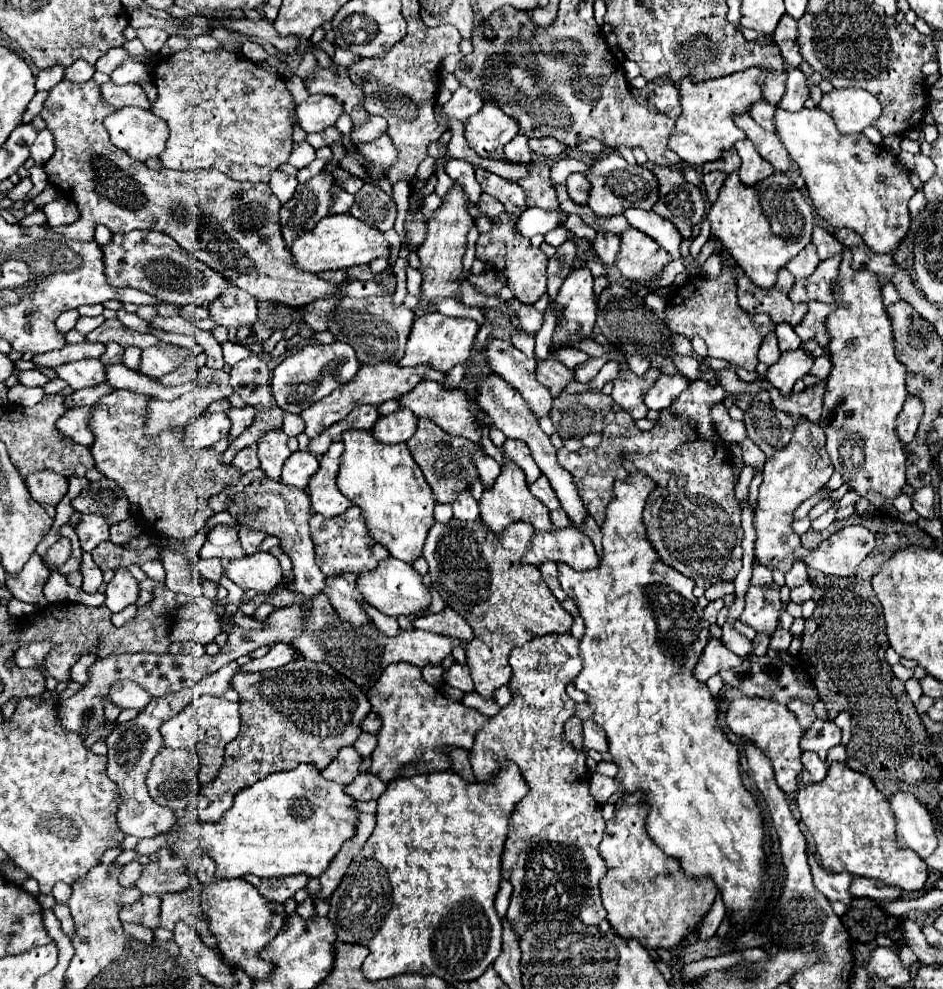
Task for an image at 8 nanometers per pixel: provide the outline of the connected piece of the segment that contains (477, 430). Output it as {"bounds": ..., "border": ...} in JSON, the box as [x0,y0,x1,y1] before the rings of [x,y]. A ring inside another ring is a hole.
{"bounds":[397,381,481,443],"border":[[[421,381],[407,395],[399,397],[397,403],[399,403],[399,409],[409,409],[417,417],[431,419],[435,425],[443,427],[443,431],[447,431],[449,435],[461,435],[465,439],[471,439],[473,443],[477,443],[481,439],[481,423],[469,411],[469,401],[463,391],[445,389],[441,383],[435,383],[435,381]]]}

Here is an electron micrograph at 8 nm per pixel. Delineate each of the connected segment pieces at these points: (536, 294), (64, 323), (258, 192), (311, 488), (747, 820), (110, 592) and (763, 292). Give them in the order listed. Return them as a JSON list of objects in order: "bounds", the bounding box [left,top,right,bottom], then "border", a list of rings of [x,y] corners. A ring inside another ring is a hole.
[{"bounds":[477,211,547,305],"border":[[[504,211],[503,215],[491,219],[491,231],[481,235],[477,241],[477,259],[483,263],[491,263],[495,271],[503,273],[507,279],[507,287],[521,303],[533,305],[547,291],[547,257],[541,249],[531,245],[529,237],[518,233],[514,225],[519,217],[521,213]]]},{"bounds":[57,311,79,333],"border":[[[65,311],[65,313],[57,319],[57,329],[59,329],[61,333],[67,333],[67,331],[71,331],[71,329],[75,327],[77,319],[79,319],[79,313],[77,313],[77,311]]]},{"bounds":[41,81,387,307],"border":[[[61,81],[49,91],[41,117],[47,121],[47,129],[55,135],[57,151],[43,169],[51,185],[55,185],[59,191],[67,191],[67,195],[75,199],[81,217],[71,225],[51,227],[46,224],[48,230],[61,233],[63,237],[73,239],[73,241],[93,241],[93,231],[95,231],[95,225],[99,223],[107,225],[111,233],[127,233],[133,229],[161,231],[169,235],[171,239],[175,239],[191,257],[205,263],[219,275],[223,273],[227,281],[245,289],[255,299],[269,301],[269,303],[283,303],[289,307],[303,307],[311,301],[331,299],[331,297],[345,299],[345,297],[387,295],[385,287],[375,281],[369,281],[369,283],[351,281],[351,283],[345,283],[341,289],[337,289],[337,285],[331,285],[313,273],[295,269],[291,265],[291,253],[285,249],[283,235],[281,235],[281,223],[279,223],[281,203],[273,195],[267,183],[233,181],[215,169],[151,171],[143,163],[137,163],[127,153],[119,151],[109,141],[109,133],[103,127],[103,119],[113,111],[115,107],[111,107],[109,103],[103,103],[103,97],[99,95],[99,85],[95,81],[85,81],[85,83]]]},{"bounds":[307,443,351,519],"border":[[[333,443],[329,451],[319,461],[319,471],[311,477],[311,483],[307,485],[307,493],[313,503],[313,511],[331,519],[341,513],[345,513],[351,507],[351,501],[341,495],[337,489],[337,473],[339,473],[339,461],[343,453],[343,443]]]},{"bounds":[557,461,767,927],"border":[[[623,461],[623,465],[625,465],[625,471],[629,475],[627,475],[627,479],[615,481],[615,485],[613,485],[613,499],[607,505],[605,523],[601,527],[601,531],[603,531],[603,553],[599,557],[601,559],[599,567],[591,569],[591,571],[577,573],[575,569],[567,567],[567,563],[557,565],[557,577],[559,577],[559,583],[563,587],[563,591],[577,603],[577,609],[579,609],[583,621],[585,621],[585,633],[583,633],[581,643],[579,643],[579,655],[583,659],[583,671],[575,677],[575,687],[589,695],[589,707],[595,705],[595,707],[591,707],[595,711],[593,721],[605,729],[607,739],[609,739],[609,753],[613,757],[613,763],[617,763],[617,767],[619,767],[617,777],[603,777],[599,773],[593,773],[591,775],[591,795],[599,803],[607,803],[607,793],[615,793],[617,789],[623,789],[623,793],[635,793],[637,789],[641,789],[645,793],[645,801],[651,807],[651,811],[647,815],[647,833],[649,833],[649,837],[667,855],[673,855],[675,859],[681,861],[681,871],[685,875],[697,877],[697,879],[705,879],[705,877],[713,879],[713,883],[717,885],[719,893],[723,895],[727,911],[733,911],[733,923],[737,927],[741,927],[743,919],[751,913],[753,905],[757,903],[757,895],[759,895],[759,891],[763,887],[763,881],[767,879],[765,853],[763,853],[763,835],[765,833],[763,833],[761,811],[755,805],[751,793],[741,783],[737,745],[733,745],[727,739],[727,735],[719,729],[719,723],[717,723],[717,701],[709,693],[707,685],[699,683],[693,677],[693,667],[697,665],[699,655],[703,653],[703,647],[707,645],[707,639],[709,639],[709,623],[703,619],[703,609],[697,605],[697,597],[693,595],[695,583],[689,577],[685,577],[679,571],[675,571],[673,567],[665,567],[665,563],[659,559],[657,551],[651,547],[651,543],[647,539],[647,529],[645,529],[641,513],[643,513],[643,507],[645,507],[645,501],[647,501],[649,493],[655,489],[655,483],[645,473],[641,473],[635,465],[631,465],[631,461]]]},{"bounds":[105,567,139,613],"border":[[[117,567],[115,577],[107,583],[105,595],[107,595],[105,605],[111,609],[111,613],[119,613],[127,605],[137,603],[137,599],[139,599],[139,583],[125,567]]]},{"bounds":[715,243,807,325],"border":[[[717,243],[715,253],[721,255],[723,259],[723,267],[731,267],[735,269],[735,279],[737,279],[737,297],[739,297],[739,307],[749,313],[765,313],[771,317],[773,323],[789,323],[789,325],[797,325],[805,313],[807,313],[807,305],[803,303],[793,303],[787,293],[795,283],[795,277],[787,271],[787,269],[779,269],[777,275],[777,283],[771,289],[761,289],[755,287],[747,275],[741,271],[741,267],[735,267],[733,257],[729,255],[729,251]]]}]

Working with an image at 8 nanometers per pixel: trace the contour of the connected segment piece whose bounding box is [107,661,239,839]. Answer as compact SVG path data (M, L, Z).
M237 661L221 667L219 671L215 671L213 675L207 675L203 677L195 687L191 689L183 689L175 695L169 695L169 697L159 697L159 699L151 699L151 703L131 721L127 723L119 723L115 725L115 729L111 731L111 735L107 737L107 747L109 747L109 753L107 753L107 759L109 759L109 765L107 765L107 775L117 783L119 787L119 811L117 811L117 821L119 821L119 829L125 833L125 835L135 835L139 839L143 837L157 837L157 835L163 835L163 833L169 833L175 823L177 823L177 817L171 809L167 807L161 807L157 805L151 797L149 797L149 791L147 791L147 785L145 785L145 775L147 771L151 769L151 761L153 757L163 749L163 737L159 733L159 727L175 717L187 703L191 703L193 699L197 699L199 695L217 695L221 697L227 689L231 689L231 679L237 671Z

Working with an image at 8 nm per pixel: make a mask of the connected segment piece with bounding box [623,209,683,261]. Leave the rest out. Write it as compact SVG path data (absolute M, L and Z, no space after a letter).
M627 209L623 211L623 217L627 219L627 223L643 233L647 233L649 237L653 237L669 255L673 261L681 257L679 245L683 241L681 233L673 227L671 221L663 219L661 215L653 213L653 211L643 211L643 209Z

